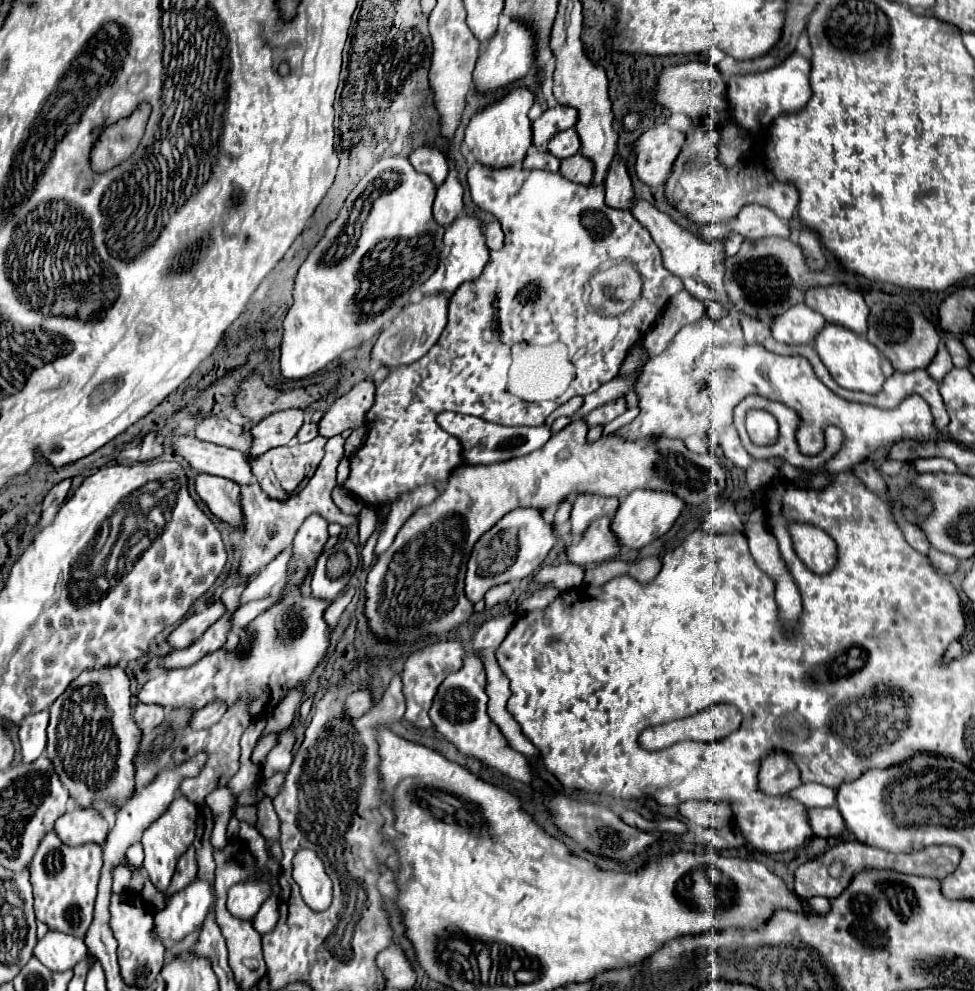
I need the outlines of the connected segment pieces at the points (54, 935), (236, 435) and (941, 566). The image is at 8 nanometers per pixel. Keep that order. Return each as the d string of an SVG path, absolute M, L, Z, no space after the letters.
M49 930L37 942L33 954L49 970L65 972L65 970L73 970L73 966L87 956L87 946L81 938Z
M197 414L197 418L199 424L193 430L193 434L199 440L221 444L227 448L239 448L241 452L247 452L247 448L251 446L251 434L243 432L241 426L235 426L229 420L219 420L207 414Z
M929 548L929 560L931 560L931 564L941 572L941 574L953 574L953 572L957 569L958 561L951 555L943 554L943 552L939 552L939 550L935 550L935 548Z

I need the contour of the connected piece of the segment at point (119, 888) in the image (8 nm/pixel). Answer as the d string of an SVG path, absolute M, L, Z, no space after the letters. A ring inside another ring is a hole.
M115 866L115 874L113 874L113 892L123 892L129 886L129 870L123 866Z

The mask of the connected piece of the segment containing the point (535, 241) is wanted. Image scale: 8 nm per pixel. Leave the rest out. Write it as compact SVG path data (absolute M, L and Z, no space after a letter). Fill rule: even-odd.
M477 162L471 164L467 180L471 186L473 202L501 222L505 232L505 246L491 252L483 274L475 282L465 282L451 296L449 322L437 344L417 362L391 370L389 376L377 386L375 402L367 412L367 438L363 448L351 456L351 474L345 482L349 492L359 496L363 502L369 502L371 506L393 502L399 498L399 494L421 484L445 484L451 470L463 462L459 440L441 430L441 426L435 422L439 412L455 410L503 426L543 426L545 418L569 398L587 396L605 382L613 380L629 348L645 336L645 332L663 312L665 304L683 288L679 278L675 278L675 274L663 266L661 252L655 246L651 234L639 226L631 212L611 210L611 206L605 204L603 184L579 186L561 174L547 170L523 170L519 166L493 170ZM615 258L627 258L637 266L643 280L643 292L629 312L619 316L599 316L583 302L583 290L595 268L605 260ZM495 322L499 322L497 332L493 330ZM555 340L569 348L569 358L577 368L577 376L569 390L553 402L523 402L517 396L511 396L505 388L507 370L511 364L511 346L517 342L551 344Z

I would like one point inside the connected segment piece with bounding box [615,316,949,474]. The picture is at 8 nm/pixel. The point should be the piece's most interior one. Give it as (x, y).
(710, 359)

